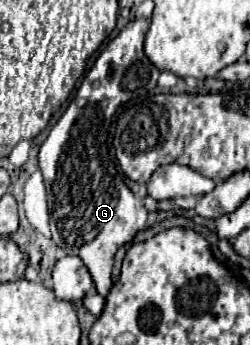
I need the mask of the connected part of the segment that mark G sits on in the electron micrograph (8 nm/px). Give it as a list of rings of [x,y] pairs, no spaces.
[[[140,17],[132,19],[108,45],[100,51],[96,63],[84,77],[76,97],[70,101],[66,113],[58,119],[58,123],[52,127],[50,135],[40,147],[38,161],[40,171],[44,175],[44,185],[48,189],[48,207],[50,207],[50,231],[52,239],[58,247],[62,247],[68,255],[78,255],[84,265],[88,267],[94,285],[102,297],[108,295],[112,287],[112,261],[118,247],[132,241],[134,235],[148,225],[148,211],[144,209],[142,201],[134,197],[134,193],[124,183],[124,173],[120,171],[116,159],[110,155],[106,139],[108,139],[108,127],[112,123],[112,115],[116,109],[138,95],[148,95],[156,87],[160,71],[150,63],[150,59],[144,53],[144,33],[148,31],[150,21]]]

